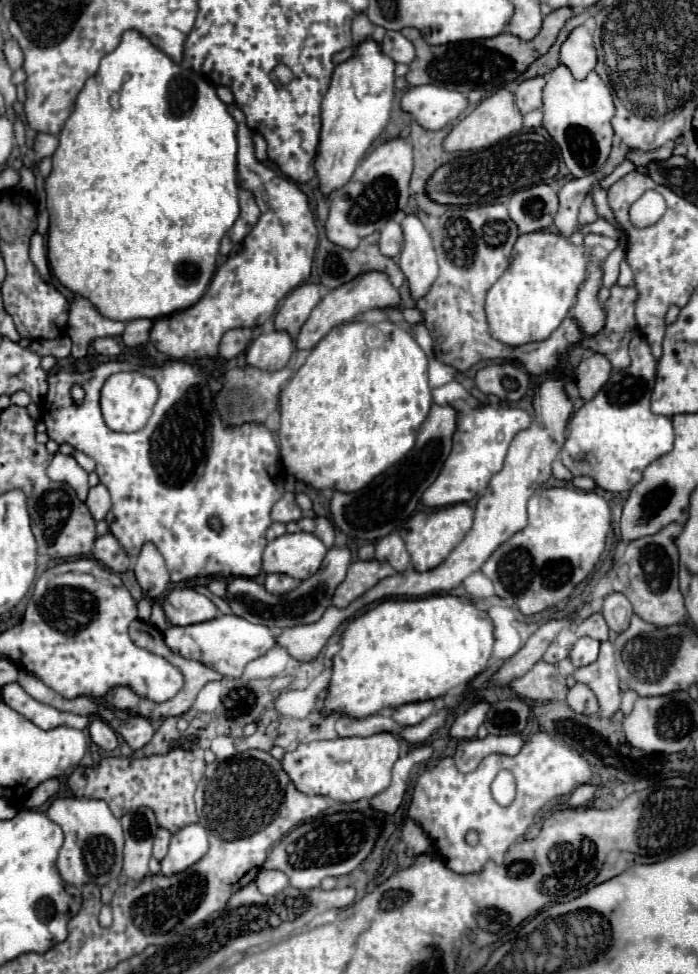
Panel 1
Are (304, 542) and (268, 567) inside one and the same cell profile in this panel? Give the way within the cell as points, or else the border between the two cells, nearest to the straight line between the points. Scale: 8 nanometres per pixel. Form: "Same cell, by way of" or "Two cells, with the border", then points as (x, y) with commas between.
Same cell, by way of (274, 565)

